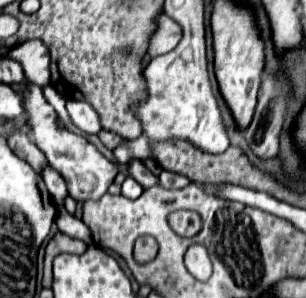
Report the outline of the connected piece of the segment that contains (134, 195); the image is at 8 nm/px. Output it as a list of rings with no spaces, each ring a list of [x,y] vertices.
[[[126,177],[122,183],[122,195],[128,199],[138,199],[142,195],[142,187],[132,177]]]

